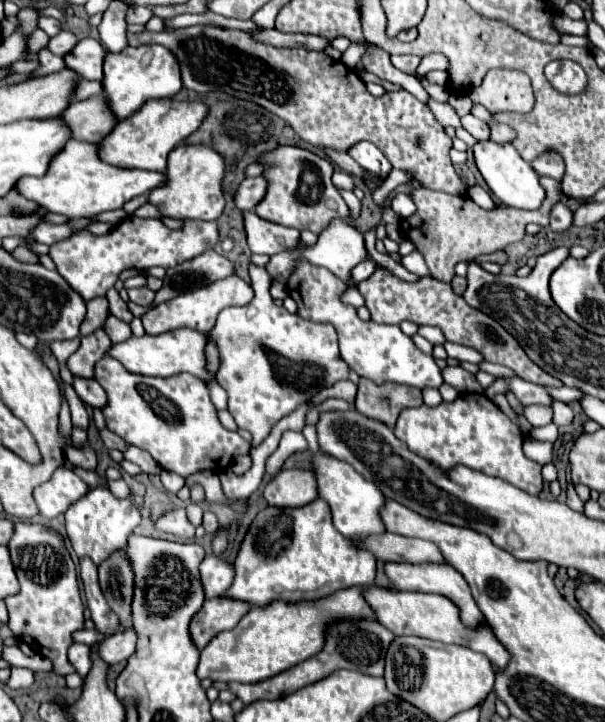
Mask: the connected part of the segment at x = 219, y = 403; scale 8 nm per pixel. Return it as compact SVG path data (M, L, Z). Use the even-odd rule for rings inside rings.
M216 380L207 382L210 398L217 410L227 409L228 396Z

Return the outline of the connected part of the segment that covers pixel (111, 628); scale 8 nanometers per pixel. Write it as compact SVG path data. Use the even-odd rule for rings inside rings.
M84 558L80 562L80 576L84 582L84 594L86 594L86 604L90 608L92 614L92 622L96 624L96 630L102 632L106 638L118 632L124 632L126 626L122 624L122 620L118 618L118 614L114 614L106 602L106 598L102 596L100 584L98 584L98 572L96 566Z

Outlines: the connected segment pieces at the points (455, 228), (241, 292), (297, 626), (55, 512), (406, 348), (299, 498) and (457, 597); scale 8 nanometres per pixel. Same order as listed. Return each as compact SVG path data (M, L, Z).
M542 176L540 184L546 188L546 200L538 210L516 210L508 206L498 206L494 210L484 210L476 206L468 196L450 196L436 190L418 188L412 192L412 198L418 206L416 218L420 220L420 230L424 234L422 244L414 244L416 250L424 256L430 272L434 278L448 282L454 276L454 266L458 262L474 260L480 254L492 254L496 250L504 250L508 244L518 242L526 234L526 224L534 222L542 228L550 222L550 210L554 204L560 202L560 184L550 178Z
M230 276L230 278L218 280L214 284L208 284L204 288L198 288L194 292L186 292L186 294L174 298L174 300L168 300L168 302L162 302L162 304L150 308L142 316L142 324L144 324L146 334L152 334L152 336L154 334L164 334L164 332L170 332L170 330L176 330L176 328L194 328L198 332L208 334L214 328L216 316L224 308L228 308L228 306L246 306L252 298L254 298L252 286L246 284L238 276Z
M346 588L346 590L338 590L326 598L314 600L314 602L294 602L294 604L286 604L276 600L274 604L266 606L266 608L252 608L240 622L236 628L228 630L228 632L220 632L216 634L202 650L200 656L200 664L198 664L198 678L210 678L214 682L260 682L266 678L272 678L280 672L284 672L286 668L292 668L294 664L318 654L318 650L322 650L324 646L324 630L326 624L330 620L336 618L374 618L370 606L366 604L366 600L362 598L362 588Z
M58 468L54 476L34 490L34 500L44 518L56 518L66 512L70 504L86 496L88 484L72 470Z
M304 260L298 262L298 268L288 280L290 292L294 300L298 302L298 314L310 322L326 322L332 324L338 332L340 340L340 354L346 360L350 368L354 368L360 376L374 380L376 384L384 384L386 380L398 382L398 384L408 384L416 388L440 388L444 384L440 368L436 366L434 358L428 356L432 354L432 344L424 340L422 336L416 334L412 340L402 334L398 326L386 326L386 324L376 324L376 322L364 322L356 316L356 308L346 306L340 302L340 294L346 290L346 284L338 280L330 270L312 266Z
M300 468L282 470L266 484L264 498L268 506L276 508L298 508L310 504L318 498L318 488L314 488L314 472Z
M388 562L386 564L386 576L392 580L392 584L398 588L398 590L410 590L410 592L430 592L430 594L442 594L446 596L448 600L452 600L458 610L460 610L460 620L462 624L470 626L470 628L478 628L482 624L486 624L480 608L476 606L472 594L470 594L470 586L466 584L464 576L452 568L450 564L394 564L394 562Z

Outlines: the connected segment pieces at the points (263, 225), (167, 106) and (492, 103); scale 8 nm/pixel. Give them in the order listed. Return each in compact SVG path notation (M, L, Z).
M244 212L244 224L246 224L248 246L254 254L274 256L278 252L292 250L300 244L300 232L298 230L262 220L254 212Z
M148 100L140 112L130 118L118 122L114 130L100 142L100 158L118 168L140 168L140 170L156 170L166 172L166 168L150 168L150 166L166 166L170 150L174 150L180 142L184 142L192 132L196 132L208 116L208 106L202 100Z
M494 68L486 74L482 86L468 92L472 102L484 104L490 112L530 112L534 104L530 78L518 70Z

